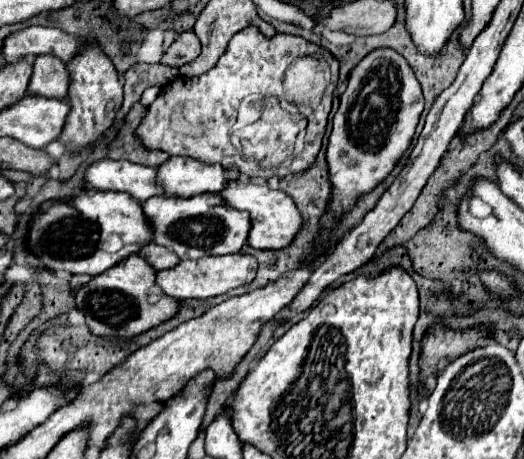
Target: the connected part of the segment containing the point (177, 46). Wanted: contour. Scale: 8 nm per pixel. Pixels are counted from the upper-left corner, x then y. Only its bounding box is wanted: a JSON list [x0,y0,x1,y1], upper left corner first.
[160,28,200,68]

